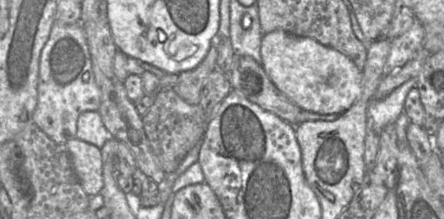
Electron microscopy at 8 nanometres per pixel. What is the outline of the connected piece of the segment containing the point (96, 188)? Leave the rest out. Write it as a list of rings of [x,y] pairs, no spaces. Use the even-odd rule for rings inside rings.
[[[76,137],[69,140],[65,146],[85,193],[89,197],[100,194],[104,185],[101,150]]]

